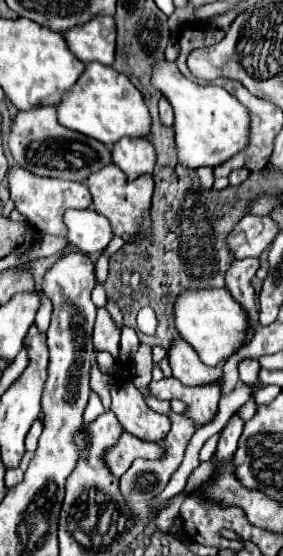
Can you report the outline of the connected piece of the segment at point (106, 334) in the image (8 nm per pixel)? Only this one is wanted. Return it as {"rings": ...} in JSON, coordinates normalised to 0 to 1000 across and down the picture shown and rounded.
{"rings":[[[346,554],[325,615],[332,615],[332,629],[382,629],[403,644],[417,640],[424,594],[403,586],[389,568],[367,568],[367,554]]]}

